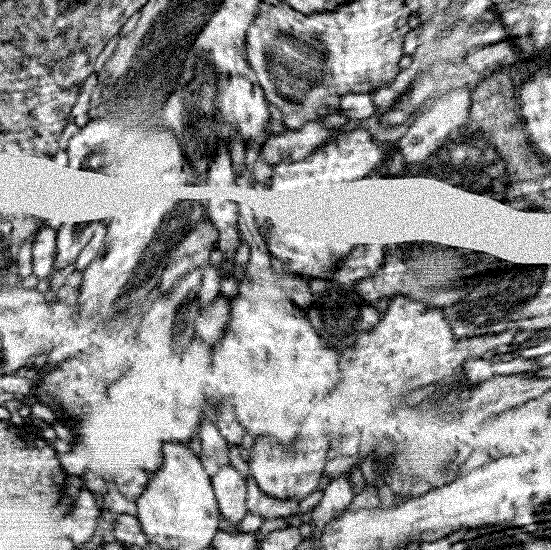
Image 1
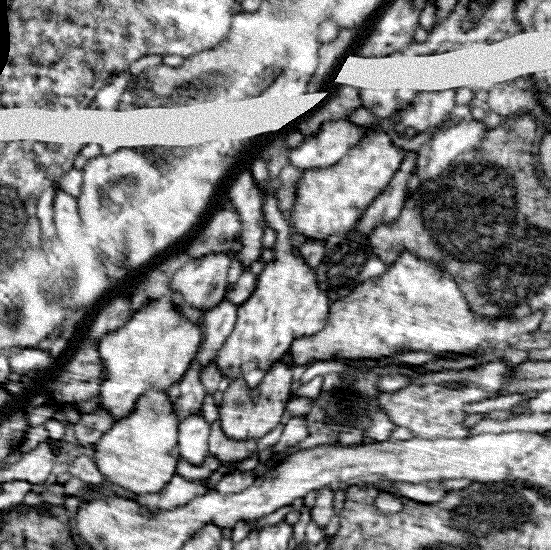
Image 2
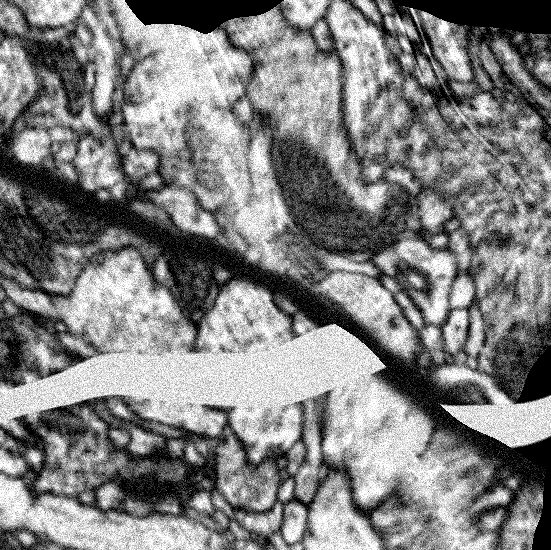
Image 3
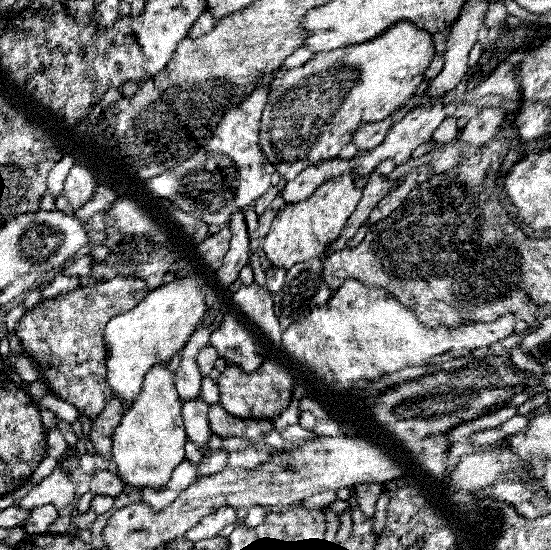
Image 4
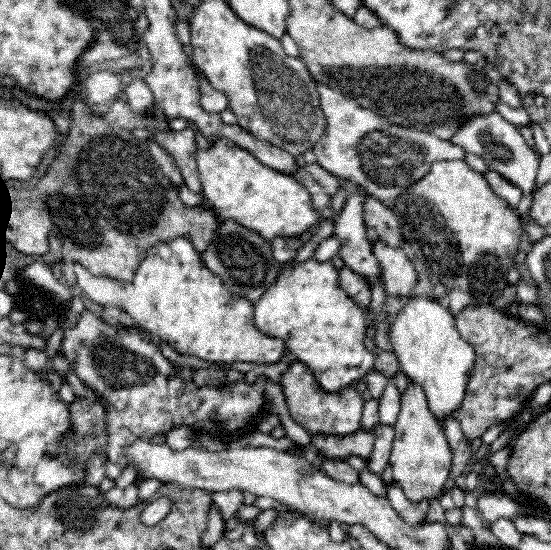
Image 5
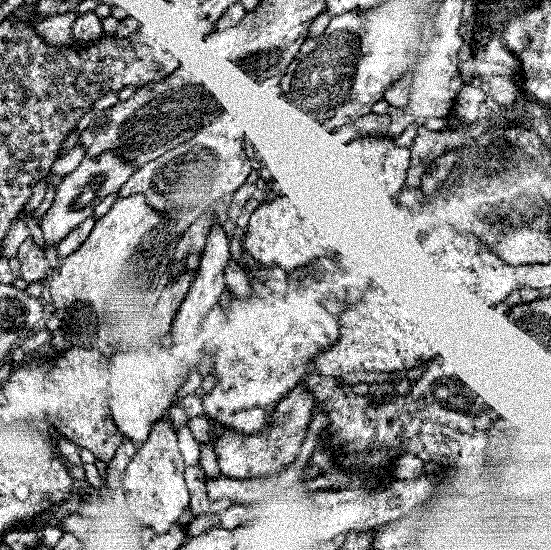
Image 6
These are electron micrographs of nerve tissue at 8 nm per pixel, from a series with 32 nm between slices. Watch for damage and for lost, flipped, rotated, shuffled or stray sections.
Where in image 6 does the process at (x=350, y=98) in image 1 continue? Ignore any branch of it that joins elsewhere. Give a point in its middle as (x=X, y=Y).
(x=398, y=95)

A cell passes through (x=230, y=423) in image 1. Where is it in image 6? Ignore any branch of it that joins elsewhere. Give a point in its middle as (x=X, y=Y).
(x=200, y=426)

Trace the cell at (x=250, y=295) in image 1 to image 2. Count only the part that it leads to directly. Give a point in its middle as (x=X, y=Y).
(x=285, y=304)

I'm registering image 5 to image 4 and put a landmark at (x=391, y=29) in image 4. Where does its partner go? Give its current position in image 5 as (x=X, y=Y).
(x=230, y=6)

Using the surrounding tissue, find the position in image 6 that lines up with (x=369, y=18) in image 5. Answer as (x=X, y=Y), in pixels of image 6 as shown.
(x=231, y=15)

